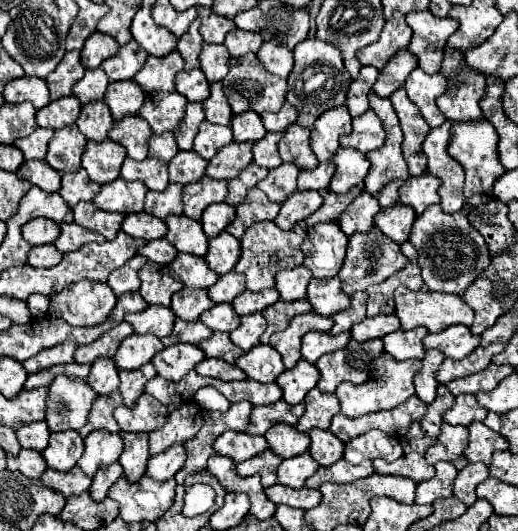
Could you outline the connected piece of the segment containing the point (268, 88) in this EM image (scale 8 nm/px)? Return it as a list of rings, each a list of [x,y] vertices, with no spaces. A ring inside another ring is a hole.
[[[245,54],[241,58],[231,58],[229,60],[229,72],[221,80],[223,82],[223,92],[227,96],[227,102],[233,110],[233,114],[239,112],[277,112],[285,104],[285,92],[287,92],[287,80],[281,80],[279,76],[273,76],[261,68],[261,62],[257,60],[257,54]]]

